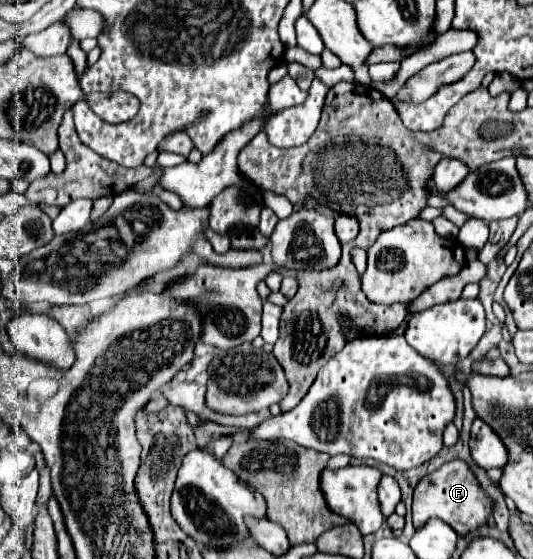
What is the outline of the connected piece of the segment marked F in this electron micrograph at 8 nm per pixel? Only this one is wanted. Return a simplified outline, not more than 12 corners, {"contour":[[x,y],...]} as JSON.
{"contour":[[465,460],[413,492],[413,526],[441,518],[459,536],[489,524],[495,502]]}

